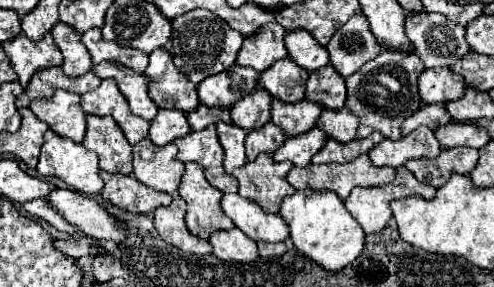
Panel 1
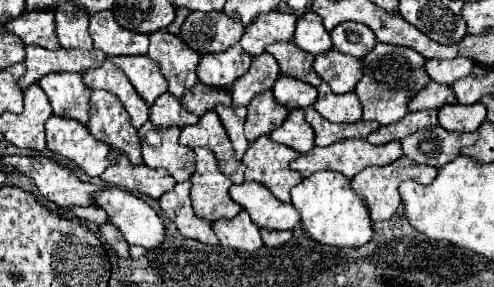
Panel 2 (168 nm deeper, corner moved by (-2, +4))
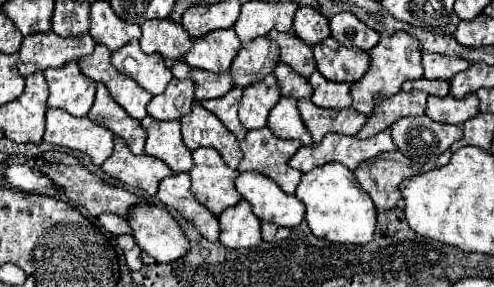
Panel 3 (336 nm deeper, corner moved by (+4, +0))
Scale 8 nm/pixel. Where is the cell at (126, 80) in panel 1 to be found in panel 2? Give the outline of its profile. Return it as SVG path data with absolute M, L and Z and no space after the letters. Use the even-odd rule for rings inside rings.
M112 56L108 60L122 68L146 104L152 106L156 98L168 90L166 78L148 56Z

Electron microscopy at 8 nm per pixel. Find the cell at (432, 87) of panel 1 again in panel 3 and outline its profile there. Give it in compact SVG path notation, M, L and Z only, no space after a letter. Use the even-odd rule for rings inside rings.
M424 54L422 66L424 66L424 78L450 80L454 74L468 70L470 62L466 62L464 58L450 58L444 54Z

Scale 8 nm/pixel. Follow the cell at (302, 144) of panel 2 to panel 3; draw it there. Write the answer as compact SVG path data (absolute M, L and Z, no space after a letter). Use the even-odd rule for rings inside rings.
M282 96L274 108L270 110L268 124L266 124L278 138L284 140L300 140L304 146L310 146L310 130L306 130L306 124L302 122L302 116L298 114L298 106L294 98Z

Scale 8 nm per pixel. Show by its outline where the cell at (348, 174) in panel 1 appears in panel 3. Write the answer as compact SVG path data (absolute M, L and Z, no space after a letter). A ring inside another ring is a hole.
M382 130L382 134L374 134L374 138L360 140L356 136L330 132L322 138L322 142L314 142L310 146L302 146L290 160L290 166L300 172L310 172L316 166L328 162L340 162L350 170L356 170L360 162L378 156L380 152L396 150L396 144L390 136L390 130Z

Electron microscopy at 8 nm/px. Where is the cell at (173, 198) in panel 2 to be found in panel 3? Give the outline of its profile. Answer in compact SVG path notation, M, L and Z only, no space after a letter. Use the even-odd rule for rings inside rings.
M186 172L164 178L160 182L156 196L164 206L176 210L182 218L194 222L194 226L202 232L202 236L206 240L210 240L210 242L218 240L218 234L220 234L218 218L214 214L210 214L210 210L206 210L194 198L194 194L190 190L190 176Z

